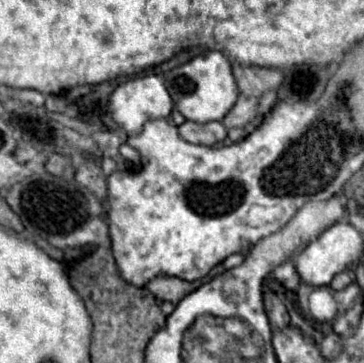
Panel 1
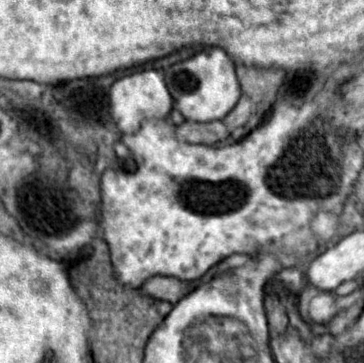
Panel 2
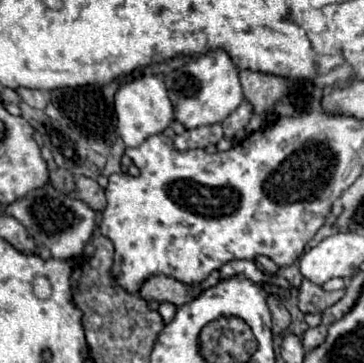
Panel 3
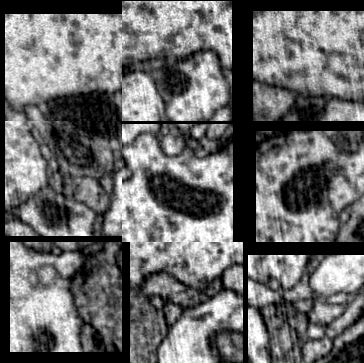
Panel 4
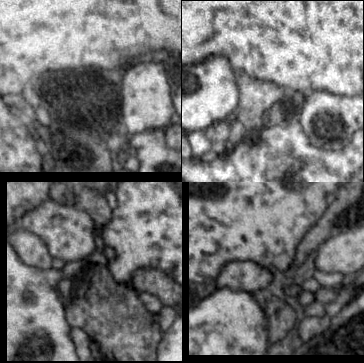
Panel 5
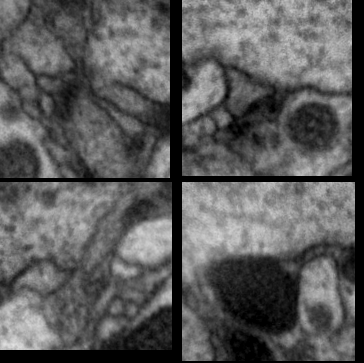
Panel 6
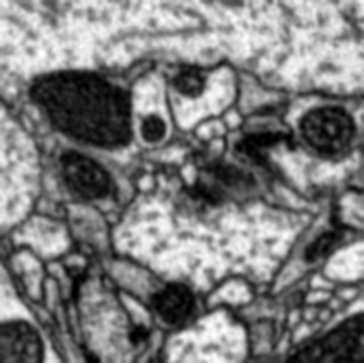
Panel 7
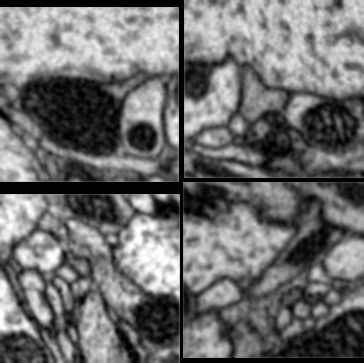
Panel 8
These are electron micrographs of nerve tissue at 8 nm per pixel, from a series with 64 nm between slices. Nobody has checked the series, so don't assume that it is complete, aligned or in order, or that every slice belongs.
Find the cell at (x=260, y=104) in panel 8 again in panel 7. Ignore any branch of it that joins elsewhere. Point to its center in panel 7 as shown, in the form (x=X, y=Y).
(x=253, y=98)

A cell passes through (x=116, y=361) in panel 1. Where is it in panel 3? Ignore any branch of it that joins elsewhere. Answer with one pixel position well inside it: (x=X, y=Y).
(x=118, y=331)

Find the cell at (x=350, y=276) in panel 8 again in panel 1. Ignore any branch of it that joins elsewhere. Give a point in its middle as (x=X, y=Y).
(x=341, y=244)

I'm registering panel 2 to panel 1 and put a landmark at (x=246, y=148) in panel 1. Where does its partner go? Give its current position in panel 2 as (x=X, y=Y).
(x=248, y=146)

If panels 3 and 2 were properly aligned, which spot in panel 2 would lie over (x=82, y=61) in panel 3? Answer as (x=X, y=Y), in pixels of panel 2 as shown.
(x=85, y=53)

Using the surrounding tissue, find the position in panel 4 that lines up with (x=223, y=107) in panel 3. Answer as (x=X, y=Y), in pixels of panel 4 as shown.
(x=209, y=104)

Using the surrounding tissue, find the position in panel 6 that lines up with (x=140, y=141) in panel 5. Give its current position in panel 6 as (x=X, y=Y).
(x=314, y=339)

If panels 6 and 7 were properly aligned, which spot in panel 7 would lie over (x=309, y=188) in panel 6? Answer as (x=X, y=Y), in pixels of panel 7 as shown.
(x=134, y=4)

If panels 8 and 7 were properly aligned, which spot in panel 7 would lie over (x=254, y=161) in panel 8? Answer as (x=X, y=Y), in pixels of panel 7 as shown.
(x=247, y=157)

